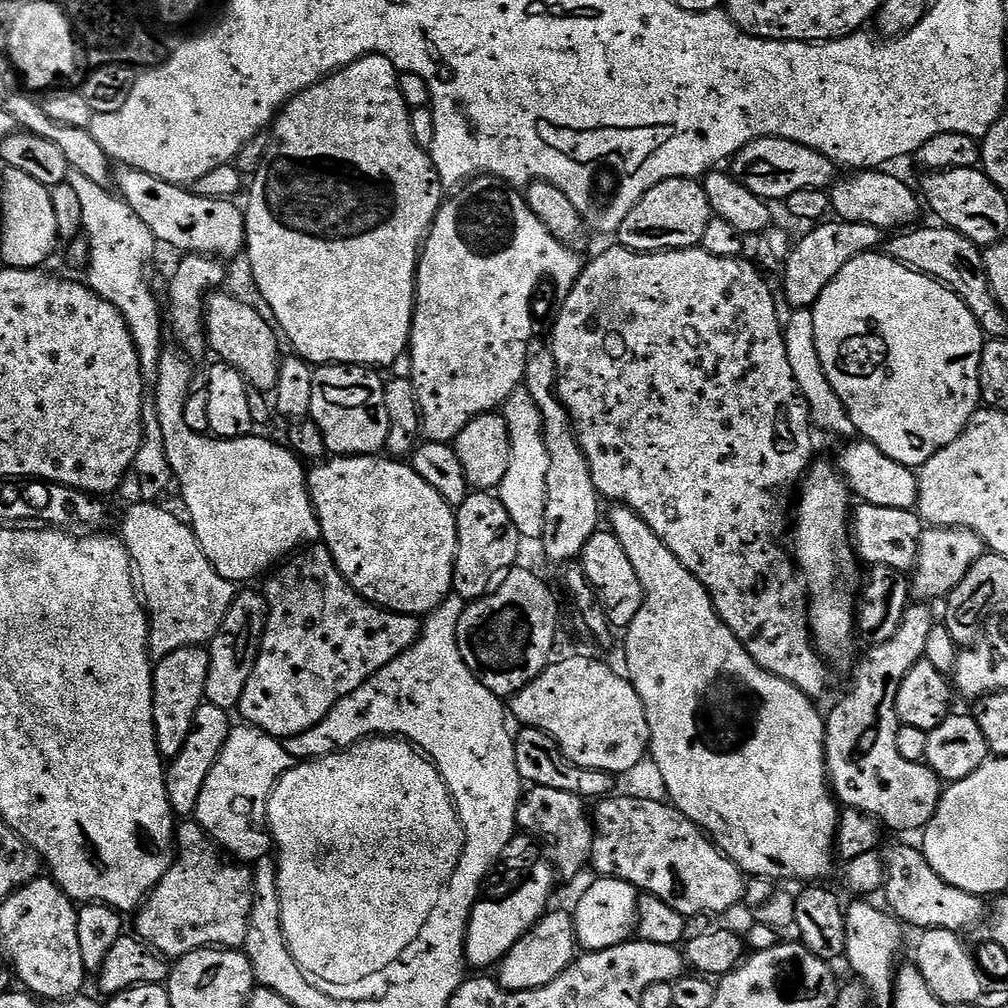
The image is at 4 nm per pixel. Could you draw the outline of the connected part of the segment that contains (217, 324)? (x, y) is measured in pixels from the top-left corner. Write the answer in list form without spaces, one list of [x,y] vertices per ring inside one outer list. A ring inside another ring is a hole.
[[[220,290],[207,297],[204,306],[204,331],[210,334],[211,351],[213,348],[220,355],[217,357],[221,361],[237,368],[249,385],[256,387],[262,394],[268,394],[278,382],[282,351],[280,352],[281,341],[278,339],[277,329],[270,323],[269,317],[261,312],[251,308],[246,301],[239,300],[236,296],[227,296],[224,290]]]

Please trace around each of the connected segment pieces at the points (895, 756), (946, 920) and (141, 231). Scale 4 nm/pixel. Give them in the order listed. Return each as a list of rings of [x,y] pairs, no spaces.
[[[924,602],[909,603],[894,638],[867,649],[868,653],[856,664],[848,693],[833,706],[832,713],[827,713],[824,726],[824,765],[828,768],[828,783],[833,797],[844,808],[865,812],[867,816],[878,818],[885,829],[893,828],[896,832],[919,833],[923,830],[934,818],[942,795],[942,781],[927,763],[906,762],[906,758],[898,754],[898,730],[902,725],[896,713],[896,695],[898,686],[902,686],[902,678],[906,678],[912,667],[924,659],[926,641],[930,639],[934,623],[928,608],[931,607]]]
[[[896,844],[888,853],[884,852],[882,857],[884,863],[882,896],[888,899],[887,907],[892,915],[909,929],[937,928],[964,934],[967,928],[974,927],[983,916],[985,919],[985,897],[970,894],[958,886],[950,886],[950,882],[946,882],[932,869],[919,847],[911,848],[908,844]]]
[[[71,171],[66,181],[77,191],[81,202],[83,231],[89,246],[89,267],[86,282],[90,289],[104,300],[115,305],[127,322],[131,336],[134,338],[136,352],[139,354],[140,369],[143,374],[143,444],[139,447],[138,457],[133,464],[137,475],[138,488],[143,501],[154,502],[173,483],[172,467],[166,458],[161,422],[158,420],[157,388],[158,362],[164,349],[162,342],[162,308],[148,284],[144,284],[146,264],[150,263],[158,241],[128,203],[114,195],[109,189],[100,187],[85,175]]]

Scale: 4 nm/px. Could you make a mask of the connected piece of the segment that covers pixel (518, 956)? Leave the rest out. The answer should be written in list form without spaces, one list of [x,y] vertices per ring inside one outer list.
[[[549,910],[522,939],[514,942],[514,946],[500,961],[498,983],[507,992],[544,988],[550,982],[554,982],[554,978],[561,976],[577,955],[576,928],[572,925],[572,916],[569,913]]]

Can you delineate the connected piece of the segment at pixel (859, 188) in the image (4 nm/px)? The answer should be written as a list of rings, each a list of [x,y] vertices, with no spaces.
[[[888,170],[876,171],[880,172],[856,172],[853,176],[841,175],[830,189],[831,211],[841,220],[878,226],[885,230],[911,225],[913,223],[911,220],[919,214],[920,208],[922,212],[921,197],[919,195],[916,197],[912,193],[910,185],[903,184],[898,177],[884,172]]]

